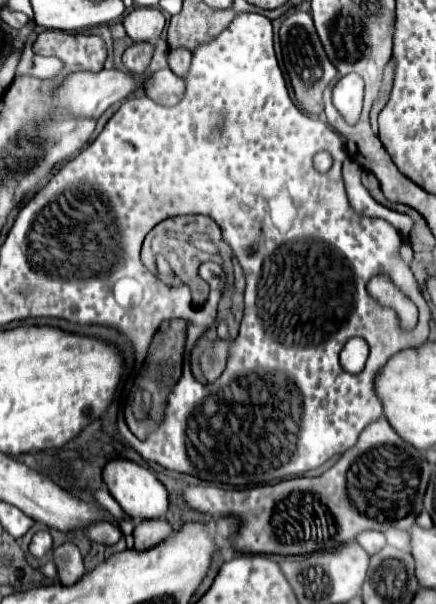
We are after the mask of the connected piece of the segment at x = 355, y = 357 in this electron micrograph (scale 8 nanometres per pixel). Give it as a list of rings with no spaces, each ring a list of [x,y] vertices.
[[[351,338],[342,353],[340,353],[340,363],[346,371],[350,373],[360,373],[363,371],[369,355],[369,346],[362,338]]]

